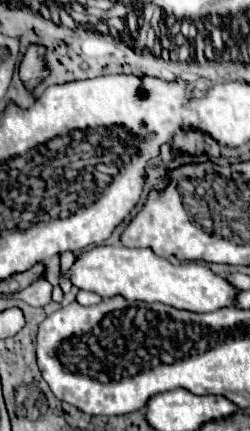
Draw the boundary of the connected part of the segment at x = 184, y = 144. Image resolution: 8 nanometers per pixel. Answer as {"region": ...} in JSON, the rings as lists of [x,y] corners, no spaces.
{"region":[[[196,129],[178,131],[174,135],[174,145],[186,153],[212,153],[212,139],[204,133],[198,133]]]}

